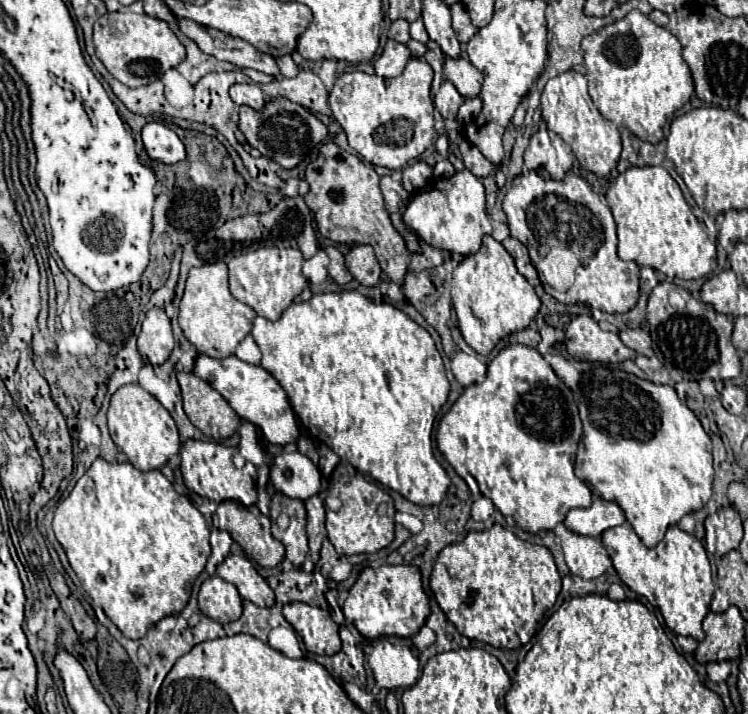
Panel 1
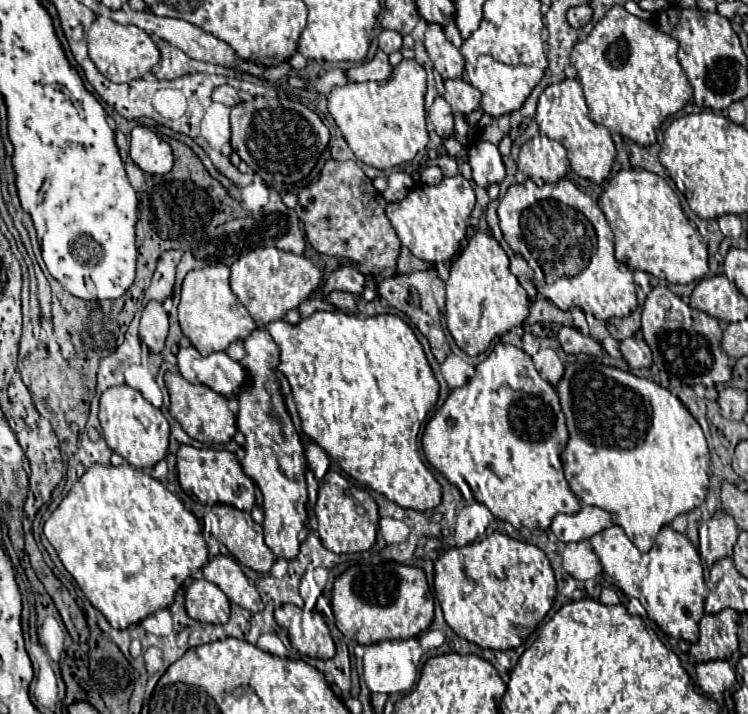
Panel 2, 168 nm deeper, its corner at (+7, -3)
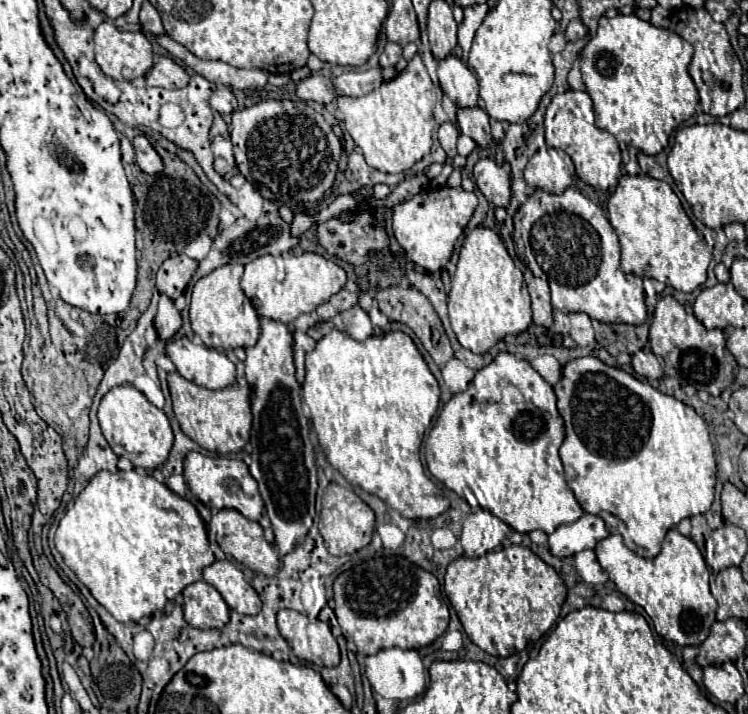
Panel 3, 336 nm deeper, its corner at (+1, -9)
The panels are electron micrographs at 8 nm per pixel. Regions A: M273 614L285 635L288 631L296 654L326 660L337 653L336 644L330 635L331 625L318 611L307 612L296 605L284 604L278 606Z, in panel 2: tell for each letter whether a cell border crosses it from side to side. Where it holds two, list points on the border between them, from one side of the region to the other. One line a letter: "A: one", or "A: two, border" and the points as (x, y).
A: one

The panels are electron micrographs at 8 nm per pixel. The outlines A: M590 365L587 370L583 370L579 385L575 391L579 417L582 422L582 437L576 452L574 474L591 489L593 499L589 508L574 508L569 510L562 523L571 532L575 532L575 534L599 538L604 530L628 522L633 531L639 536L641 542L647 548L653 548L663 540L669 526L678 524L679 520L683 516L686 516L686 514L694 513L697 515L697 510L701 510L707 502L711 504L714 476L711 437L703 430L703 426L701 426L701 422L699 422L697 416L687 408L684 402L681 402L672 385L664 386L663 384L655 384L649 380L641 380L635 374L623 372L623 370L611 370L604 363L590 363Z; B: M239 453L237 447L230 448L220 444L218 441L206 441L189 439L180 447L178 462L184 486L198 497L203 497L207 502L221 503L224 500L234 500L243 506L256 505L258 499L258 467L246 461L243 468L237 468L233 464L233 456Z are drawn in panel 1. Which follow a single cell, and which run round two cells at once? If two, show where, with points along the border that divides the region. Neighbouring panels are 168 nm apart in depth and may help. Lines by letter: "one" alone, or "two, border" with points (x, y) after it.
A: two, border (593, 496), (614, 501), (624, 514), (626, 521)
B: one

